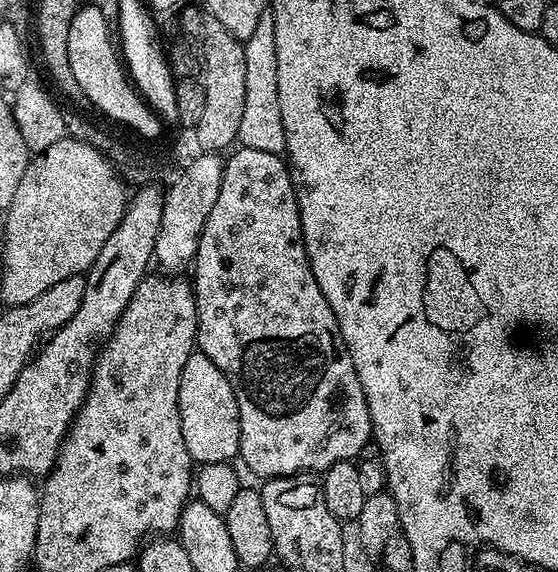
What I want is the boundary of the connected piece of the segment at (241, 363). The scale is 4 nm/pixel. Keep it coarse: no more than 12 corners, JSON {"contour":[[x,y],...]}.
{"contour":[[237,146],[194,260],[239,462],[372,439],[280,155]]}

